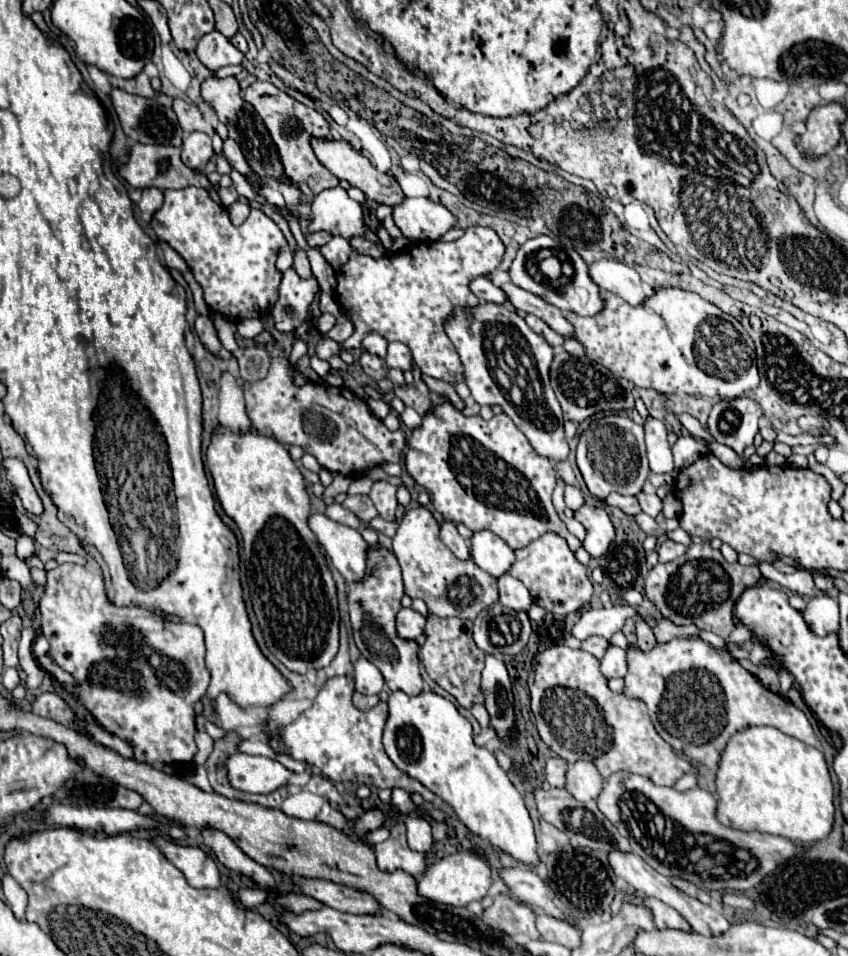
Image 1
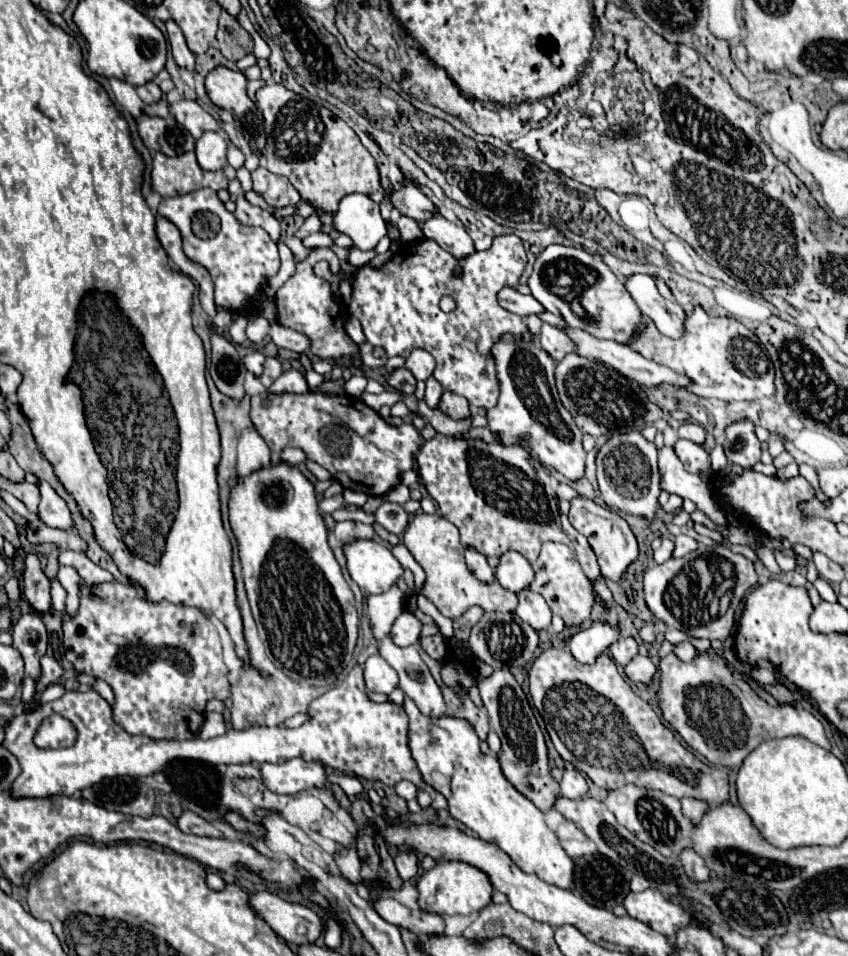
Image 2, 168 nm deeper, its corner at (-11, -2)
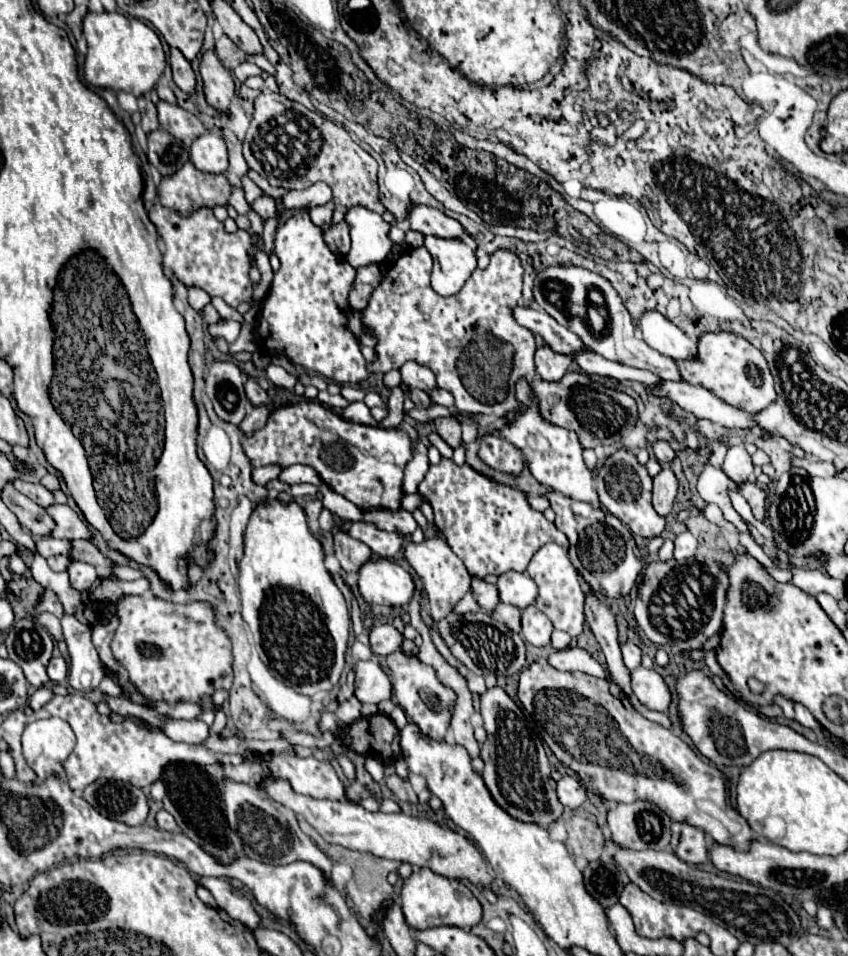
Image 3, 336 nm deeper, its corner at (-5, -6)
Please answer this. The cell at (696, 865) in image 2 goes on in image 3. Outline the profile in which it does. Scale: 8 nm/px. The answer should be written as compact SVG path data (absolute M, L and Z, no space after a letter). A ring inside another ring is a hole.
M672 823L672 851L690 865L706 863L708 851L706 851L706 835L698 827L692 827L688 823Z

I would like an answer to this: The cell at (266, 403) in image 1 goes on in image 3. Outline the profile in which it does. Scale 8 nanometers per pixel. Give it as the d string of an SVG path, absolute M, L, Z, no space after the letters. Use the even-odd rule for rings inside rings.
M312 401L286 405L272 411L268 423L260 431L256 431L250 439L242 439L242 447L252 467L280 465L282 469L286 469L296 463L310 465L312 469L316 469L316 473L328 487L332 487L340 495L346 495L346 499L350 499L352 503L358 503L362 511L368 509L398 511L404 495L402 489L404 467L412 459L412 441L408 433L402 429L360 427L340 417L336 417L338 429L334 429L332 423L334 423L334 413L330 413L328 407L324 405ZM314 409L320 409L318 425L314 421ZM324 413L326 413L326 421L324 421ZM336 431L360 431L360 435L366 437L364 439L366 449L360 451L360 447L342 439L342 435L338 435Z

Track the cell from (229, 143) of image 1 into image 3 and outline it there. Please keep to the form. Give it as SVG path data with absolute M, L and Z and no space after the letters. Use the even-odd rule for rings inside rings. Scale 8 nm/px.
M260 197L260 199L256 199L254 203L252 203L252 209L260 215L260 219L262 221L266 221L266 219L270 219L270 217L274 217L276 215L276 205L274 205L274 199L272 197Z

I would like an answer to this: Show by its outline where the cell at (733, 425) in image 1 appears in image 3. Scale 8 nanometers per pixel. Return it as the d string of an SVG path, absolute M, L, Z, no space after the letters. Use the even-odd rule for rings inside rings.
M734 445L728 449L722 471L734 481L734 483L744 483L752 477L754 473L754 465L752 459L748 455L748 451L744 449L744 445Z

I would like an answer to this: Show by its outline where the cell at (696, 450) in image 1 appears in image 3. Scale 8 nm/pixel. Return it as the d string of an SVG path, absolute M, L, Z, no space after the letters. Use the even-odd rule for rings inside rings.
M654 441L652 451L654 451L654 457L658 459L658 463L668 463L676 457L676 453L672 451L672 447L666 441Z

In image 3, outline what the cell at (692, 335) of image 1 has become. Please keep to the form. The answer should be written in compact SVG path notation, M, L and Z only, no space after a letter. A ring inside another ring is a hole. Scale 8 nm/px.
M706 333L700 337L698 343L698 357L688 361L676 361L682 377L692 385L702 385L710 389L716 397L722 401L748 411L748 413L760 413L768 405L776 401L774 391L774 379L770 375L770 369L766 365L766 359L762 353L748 343L744 337L734 333Z

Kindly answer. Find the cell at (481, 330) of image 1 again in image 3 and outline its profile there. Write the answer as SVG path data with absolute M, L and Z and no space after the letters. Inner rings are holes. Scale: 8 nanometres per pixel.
M518 381L516 397L528 409L522 411L522 413L518 413L516 419L514 419L514 423L508 425L508 427L504 427L504 429L500 429L498 433L506 441L514 443L516 447L520 447L524 451L526 459L530 461L530 473L534 475L534 479L538 483L548 485L554 491L560 491L562 495L566 495L570 499L590 503L592 507L602 507L600 499L598 499L598 493L594 489L594 483L592 483L592 473L588 471L588 467L586 467L586 463L582 459L582 445L580 445L578 437L574 435L574 431L550 425L550 423L546 423L540 417L538 403L534 399L532 387L526 381Z

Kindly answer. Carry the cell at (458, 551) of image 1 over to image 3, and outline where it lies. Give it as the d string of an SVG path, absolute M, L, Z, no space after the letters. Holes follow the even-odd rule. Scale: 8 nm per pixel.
M474 577L472 579L472 589L474 589L474 599L476 603L486 611L486 613L492 613L494 607L498 605L498 589L496 585L490 585L490 583L484 583L482 579Z

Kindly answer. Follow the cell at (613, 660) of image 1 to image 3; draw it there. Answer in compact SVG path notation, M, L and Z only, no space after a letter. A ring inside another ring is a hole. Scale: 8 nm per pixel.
M644 667L634 669L632 671L632 691L644 707L648 709L652 707L654 711L668 713L668 707L672 703L672 693L666 681L662 679L662 675L658 675L654 669L644 669Z

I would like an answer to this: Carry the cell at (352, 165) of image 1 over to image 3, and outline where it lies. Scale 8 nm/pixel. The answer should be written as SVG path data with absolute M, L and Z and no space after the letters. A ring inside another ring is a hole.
M414 205L408 211L408 221L410 227L414 231L420 231L422 235L434 235L442 239L462 239L462 235L466 233L456 219L426 205Z

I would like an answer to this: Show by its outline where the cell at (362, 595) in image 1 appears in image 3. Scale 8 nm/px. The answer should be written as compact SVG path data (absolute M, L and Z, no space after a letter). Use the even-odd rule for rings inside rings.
M398 651L398 653L388 655L386 663L388 663L390 671L392 671L390 677L392 677L392 689L394 689L396 701L404 709L406 717L412 723L416 723L418 729L424 735L428 735L430 739L442 741L446 731L448 731L450 719L452 719L452 709L454 709L454 703L456 703L456 693L450 687L444 687L438 681L434 667L424 665L422 661L418 661L418 657L408 657L402 651Z

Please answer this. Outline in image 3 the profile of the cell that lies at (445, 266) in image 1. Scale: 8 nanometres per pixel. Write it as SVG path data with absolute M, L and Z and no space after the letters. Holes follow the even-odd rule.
M426 247L412 249L404 253L390 271L386 271L382 283L374 289L366 311L362 311L364 323L378 337L376 343L376 361L368 365L372 373L388 373L390 369L400 369L406 361L416 361L418 365L426 365L436 375L438 387L446 389L454 395L454 405L460 413L466 415L498 415L504 417L520 407L518 399L514 399L514 387L518 379L526 379L530 385L536 377L534 367L534 333L520 327L512 315L516 305L522 305L522 265L520 259L506 251L498 249L488 269L476 269L468 283L452 297L442 297L434 293L430 287L430 271L432 257ZM480 331L488 331L502 341L512 343L514 361L512 369L506 375L506 383L502 385L502 393L494 405L480 403L474 399L462 385L456 361L466 347L466 341L472 341Z

